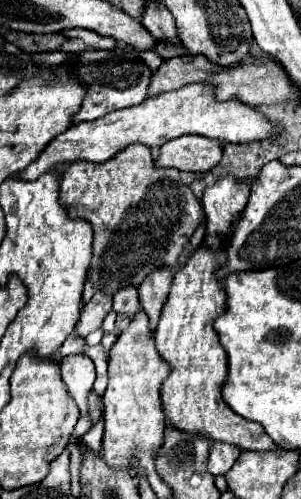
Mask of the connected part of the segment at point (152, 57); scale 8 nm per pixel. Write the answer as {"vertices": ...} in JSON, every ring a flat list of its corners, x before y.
{"vertices":[[154,50,139,53,139,59,152,70,156,70,163,63,163,59]]}

